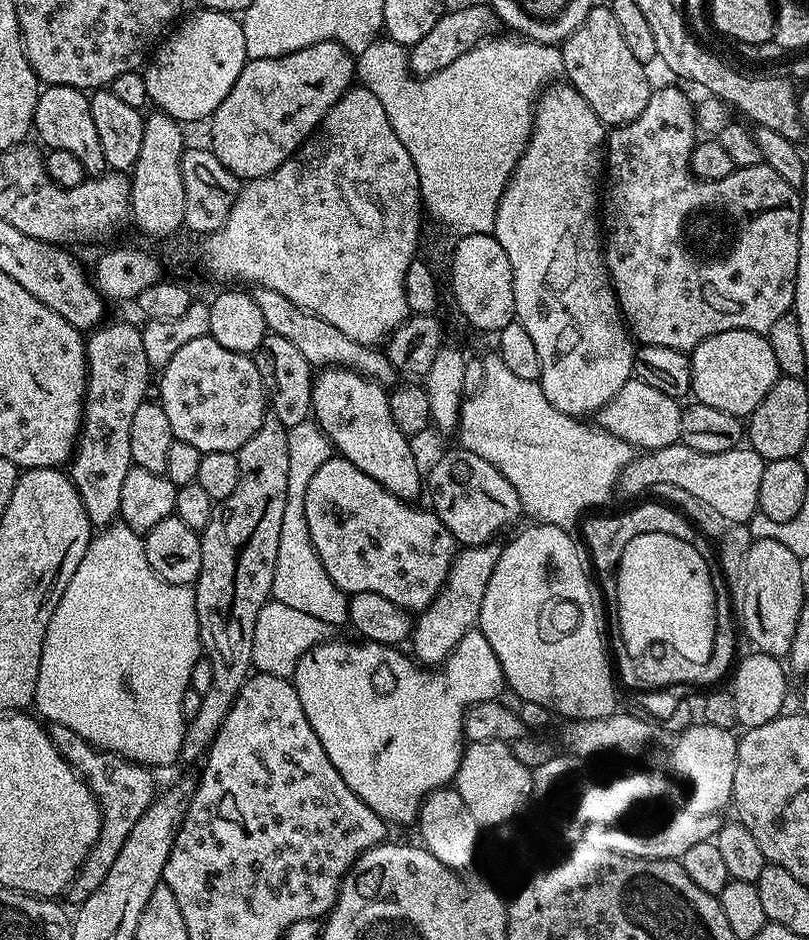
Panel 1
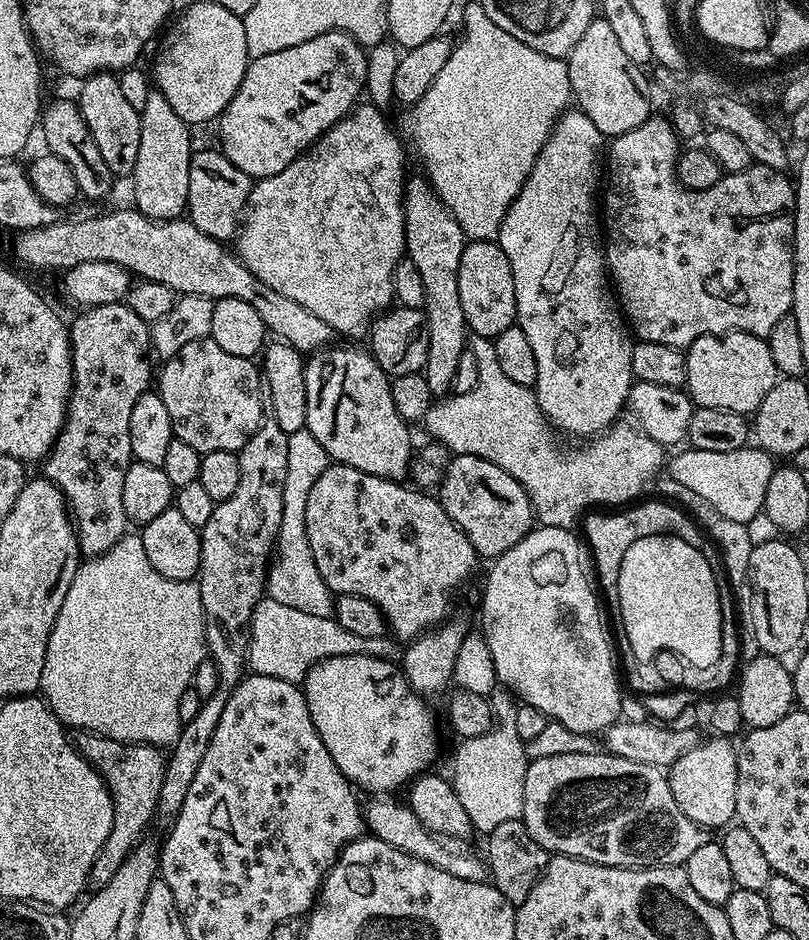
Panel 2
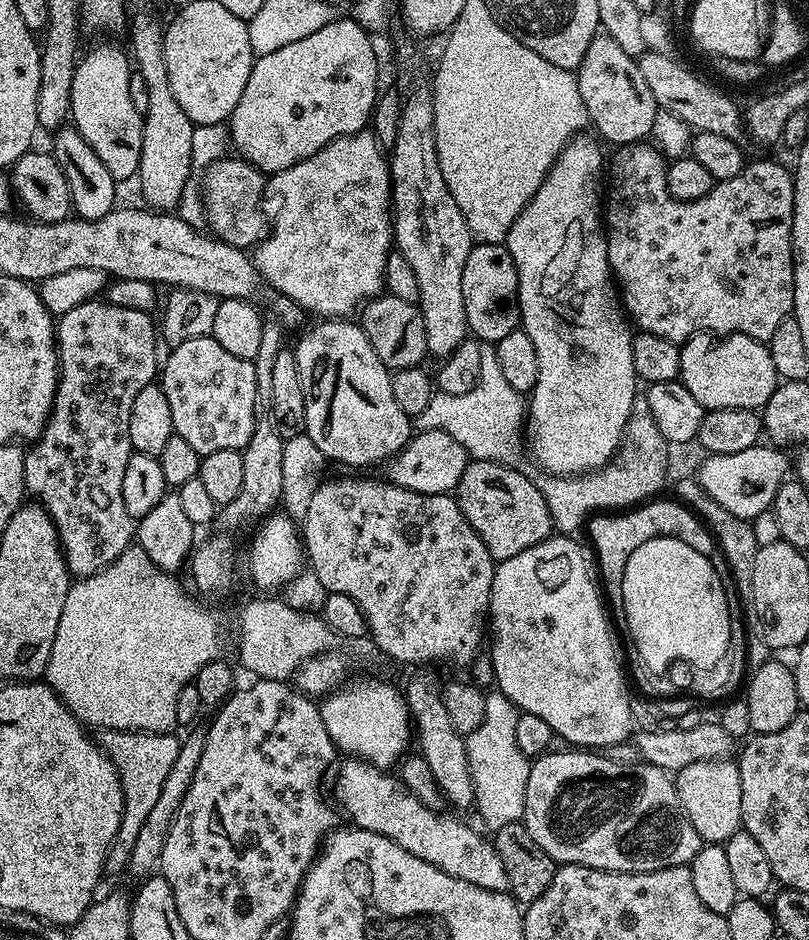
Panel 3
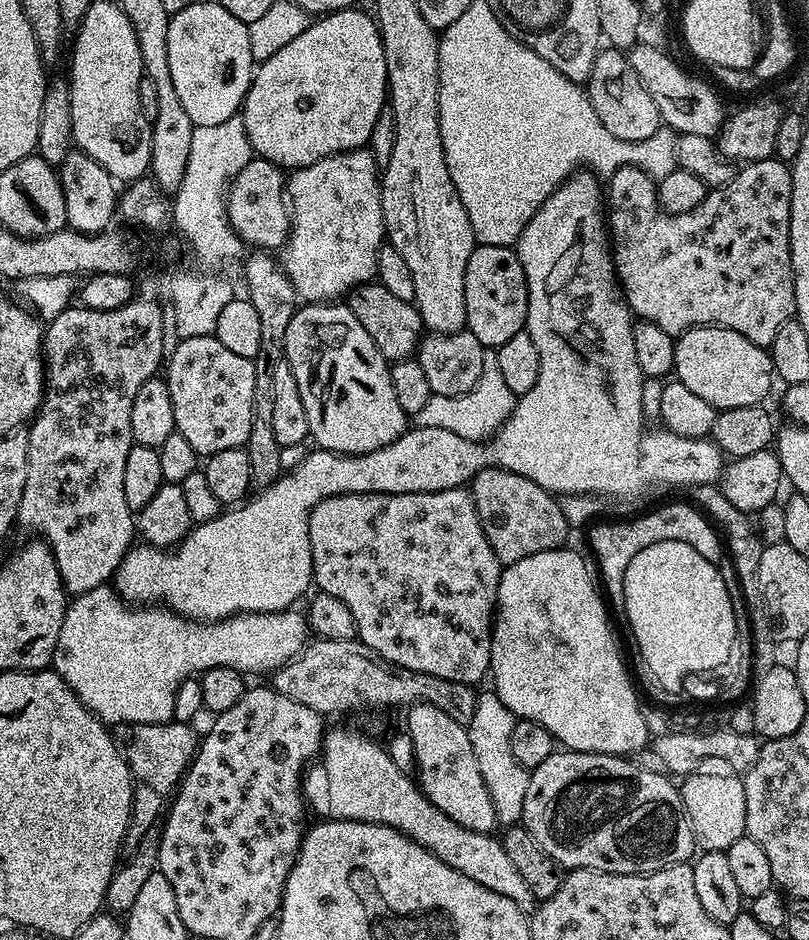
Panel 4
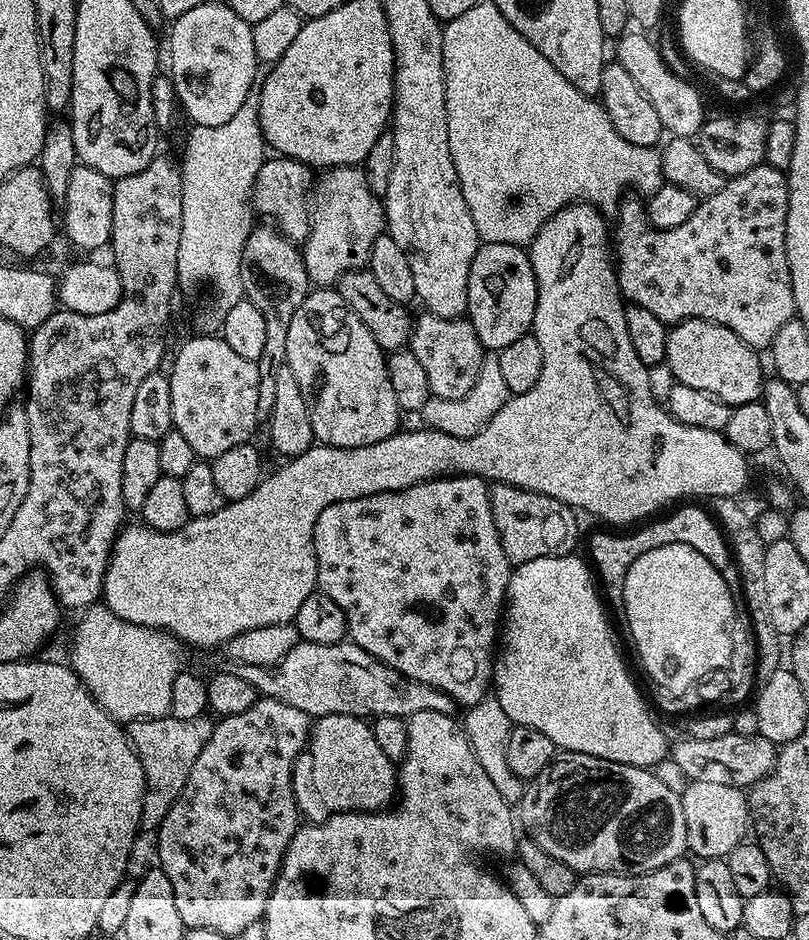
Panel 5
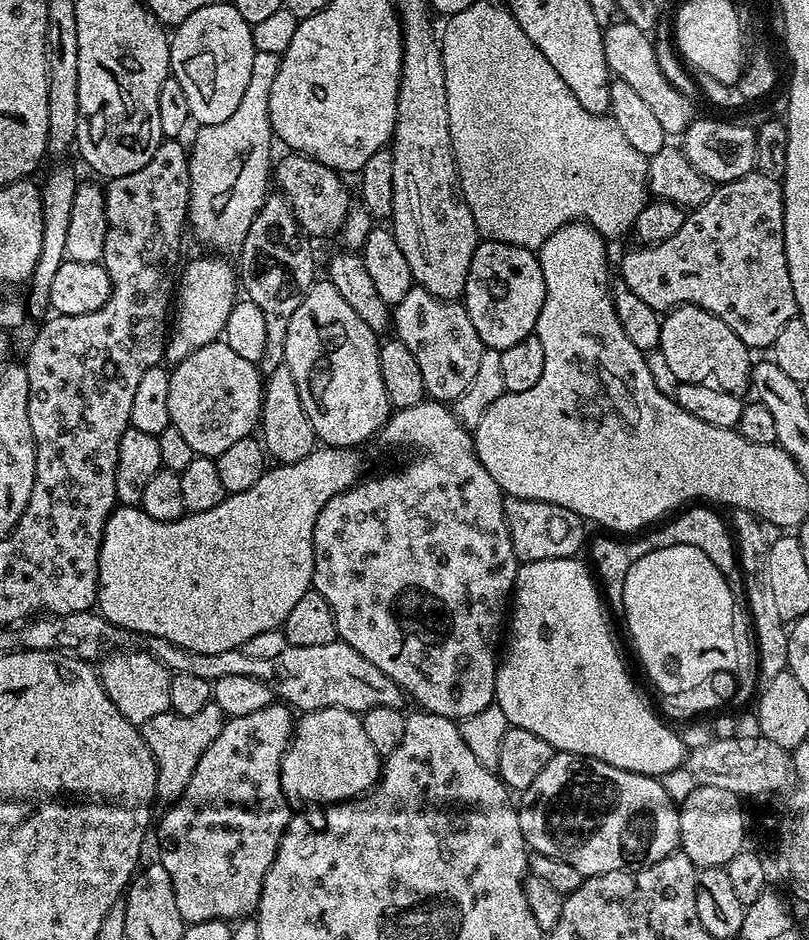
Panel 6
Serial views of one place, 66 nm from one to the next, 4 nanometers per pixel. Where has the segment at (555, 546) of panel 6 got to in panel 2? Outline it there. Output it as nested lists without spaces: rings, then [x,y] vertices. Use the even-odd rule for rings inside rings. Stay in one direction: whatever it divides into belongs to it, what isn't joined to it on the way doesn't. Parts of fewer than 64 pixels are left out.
[[[453,455],[444,470],[444,477],[438,485],[438,499],[440,504],[450,514],[450,518],[468,535],[470,546],[474,546],[477,557],[495,558],[506,554],[510,546],[518,546],[522,538],[534,527],[534,513],[532,503],[526,490],[502,466],[494,466],[494,462],[486,462],[486,458],[477,456]]]

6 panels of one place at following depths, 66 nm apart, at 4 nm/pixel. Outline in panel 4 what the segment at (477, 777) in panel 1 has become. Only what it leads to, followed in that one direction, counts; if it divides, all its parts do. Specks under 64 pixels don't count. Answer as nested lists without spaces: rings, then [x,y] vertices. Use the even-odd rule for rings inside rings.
[[[494,690],[481,691],[476,697],[474,718],[466,726],[470,746],[474,746],[474,758],[478,761],[478,771],[482,773],[482,782],[486,782],[486,790],[490,790],[490,802],[494,802],[497,821],[504,826],[512,826],[523,817],[526,802],[526,786],[530,775],[518,758],[514,758],[510,750],[510,734],[514,734],[517,717],[498,698]]]

